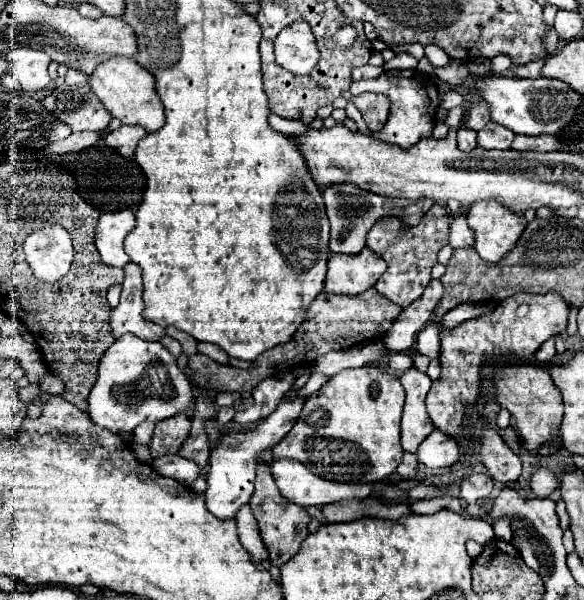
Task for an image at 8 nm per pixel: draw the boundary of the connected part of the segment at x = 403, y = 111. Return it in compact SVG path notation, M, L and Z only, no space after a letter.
M413 69L413 71L385 71L379 79L353 81L353 85L351 85L351 95L353 97L361 95L365 91L387 95L387 99L391 101L391 109L389 109L389 119L387 119L385 127L381 131L371 132L367 129L361 113L353 105L353 101L349 101L347 107L345 107L347 117L351 117L357 123L361 133L377 137L380 141L403 147L403 149L409 149L417 141L421 141L425 137L431 137L433 127L435 127L437 107L439 107L439 91L437 91L437 85L435 85L431 75L425 75L425 73L417 71L417 69Z

